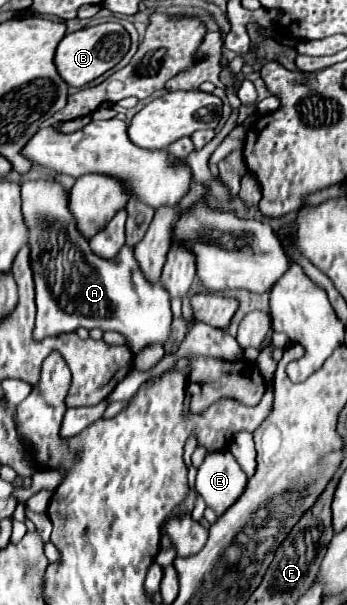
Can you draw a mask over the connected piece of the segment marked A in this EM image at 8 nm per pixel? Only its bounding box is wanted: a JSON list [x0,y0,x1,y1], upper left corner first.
[21,180,171,354]

